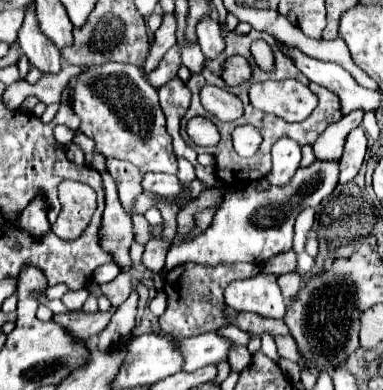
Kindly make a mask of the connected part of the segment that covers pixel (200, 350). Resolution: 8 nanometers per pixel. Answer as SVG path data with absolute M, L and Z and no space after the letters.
M216 332L192 336L192 338L174 338L176 348L184 358L184 372L194 372L208 364L218 364L228 358L228 350L232 346L230 340L218 336Z

